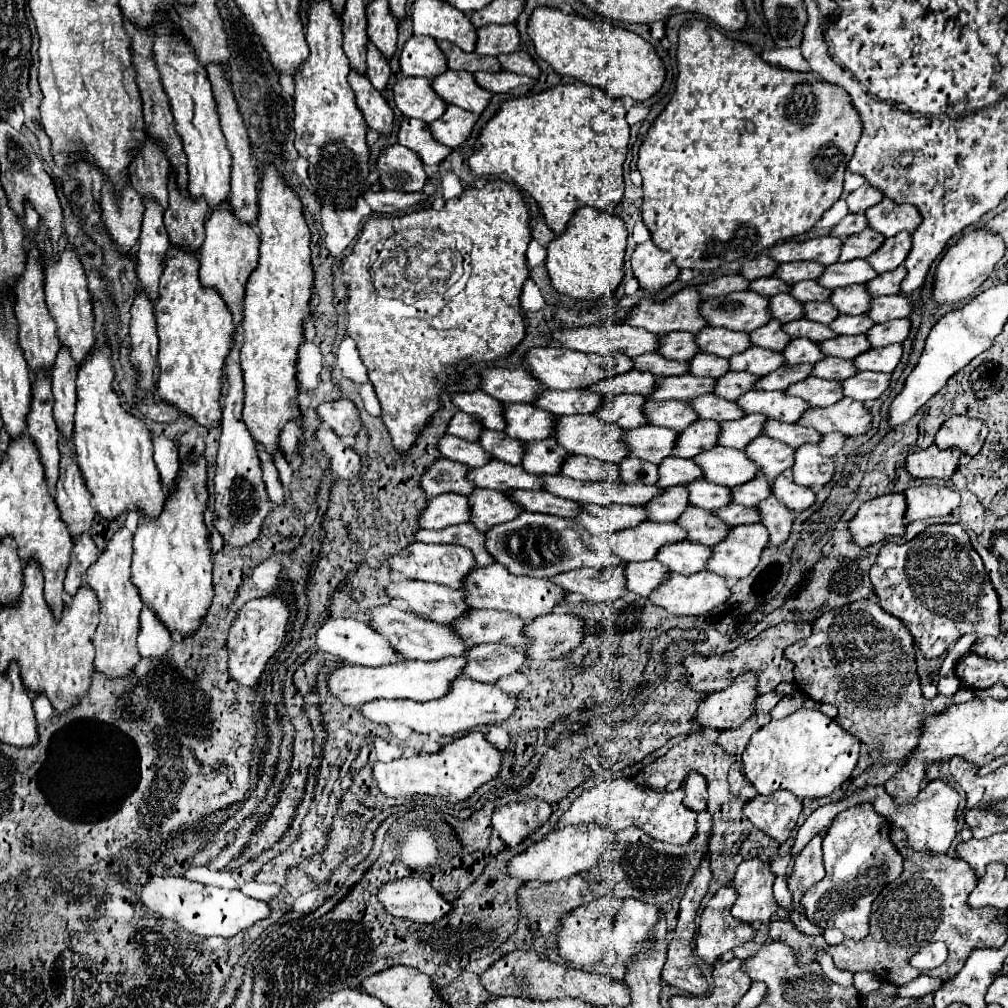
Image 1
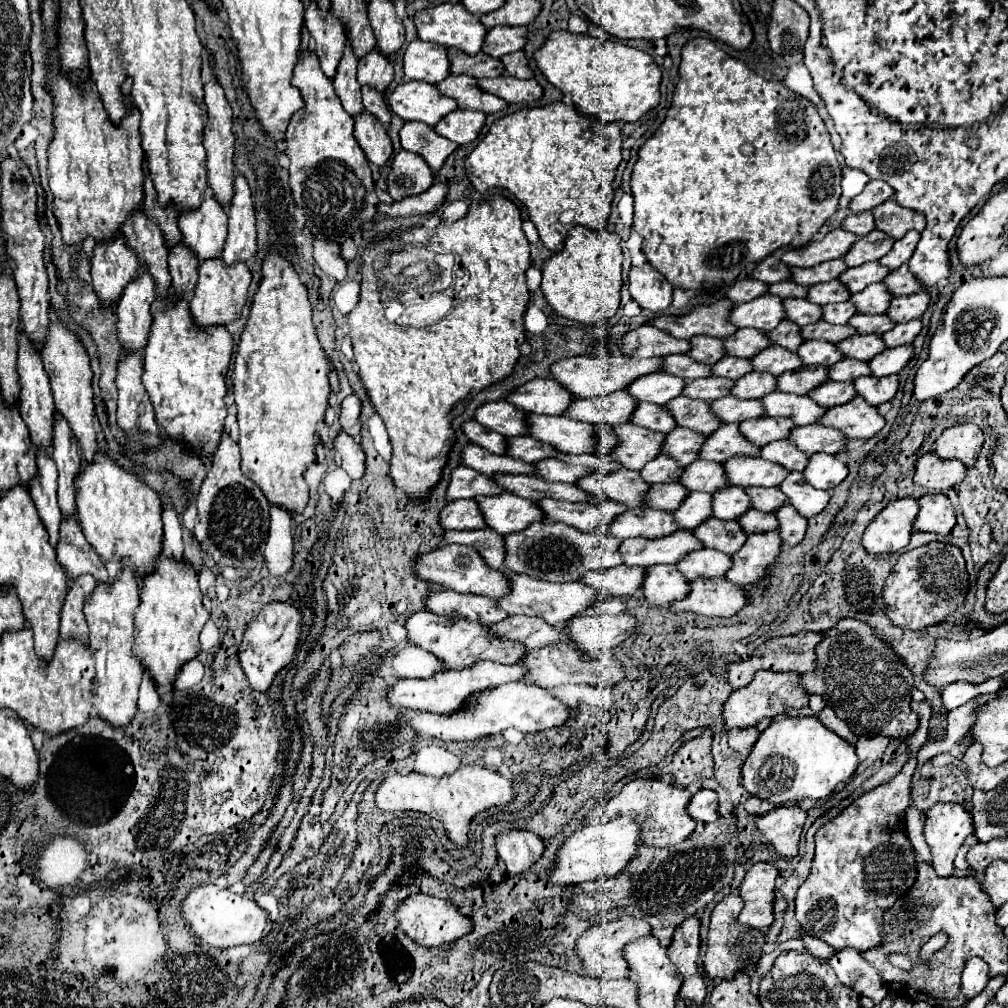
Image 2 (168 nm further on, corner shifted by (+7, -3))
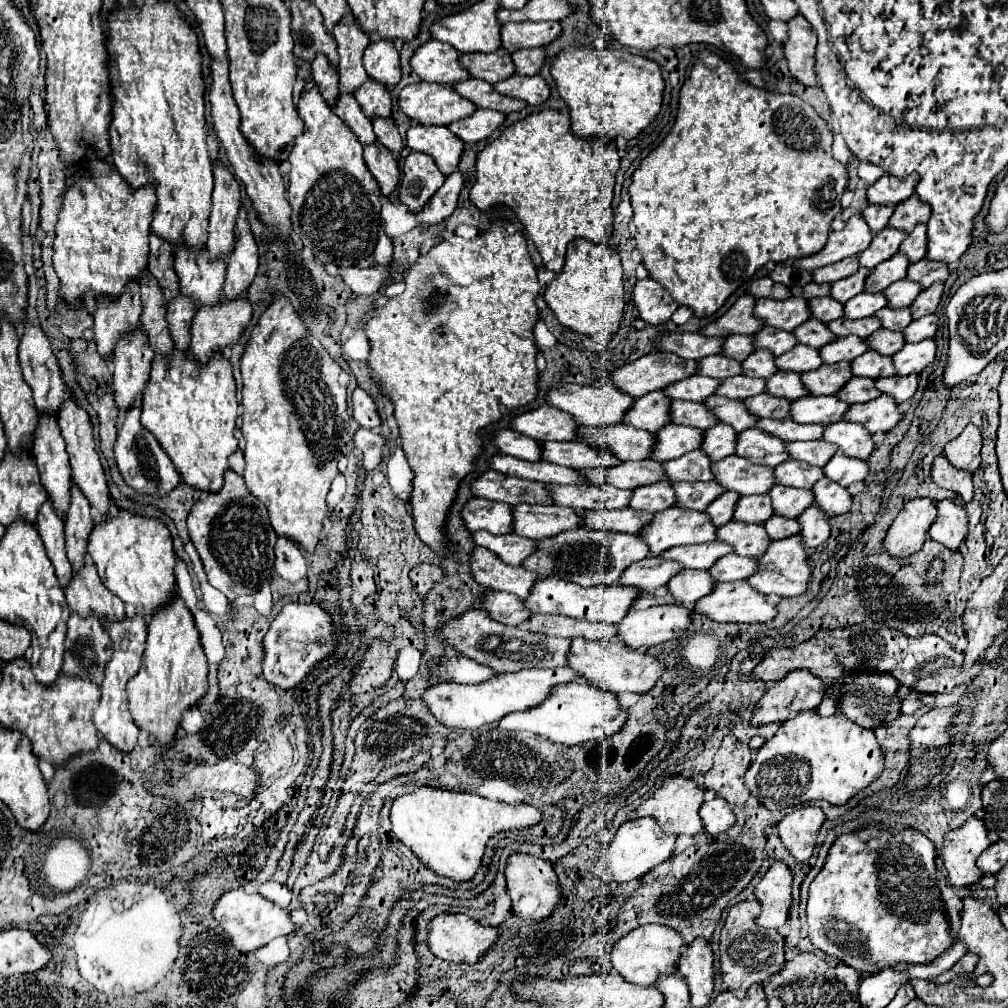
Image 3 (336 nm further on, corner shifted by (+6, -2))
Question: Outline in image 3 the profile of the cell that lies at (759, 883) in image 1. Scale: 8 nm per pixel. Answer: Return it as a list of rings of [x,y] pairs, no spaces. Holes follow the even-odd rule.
[[[775,861],[769,871],[763,875],[761,883],[755,889],[755,897],[763,905],[763,913],[757,917],[759,927],[779,929],[791,911],[793,875],[783,861]]]

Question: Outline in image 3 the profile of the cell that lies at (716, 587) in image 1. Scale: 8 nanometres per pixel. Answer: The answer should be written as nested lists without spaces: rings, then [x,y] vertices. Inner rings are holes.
[[[747,581],[717,583],[715,591],[697,601],[701,615],[719,623],[769,623],[777,615],[777,607],[765,601]]]

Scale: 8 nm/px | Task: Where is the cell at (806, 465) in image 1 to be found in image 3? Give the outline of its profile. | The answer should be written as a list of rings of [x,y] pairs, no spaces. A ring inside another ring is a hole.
[[[837,453],[829,459],[829,463],[823,467],[823,471],[829,479],[837,481],[841,487],[849,487],[855,481],[865,481],[865,477],[869,475],[869,465],[867,465],[867,461]]]

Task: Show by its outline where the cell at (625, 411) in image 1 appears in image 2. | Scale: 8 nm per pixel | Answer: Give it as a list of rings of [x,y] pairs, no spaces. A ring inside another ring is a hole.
[[[638,402],[636,412],[632,412],[630,422],[648,428],[652,432],[670,432],[672,428],[676,428],[674,418],[666,412],[664,406],[656,406],[650,402]]]

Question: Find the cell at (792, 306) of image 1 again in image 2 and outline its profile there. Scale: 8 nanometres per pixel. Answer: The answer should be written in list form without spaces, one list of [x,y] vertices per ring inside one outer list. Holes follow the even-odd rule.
[[[804,298],[784,300],[784,310],[786,310],[786,320],[792,320],[794,324],[800,324],[800,326],[820,320],[820,306]]]

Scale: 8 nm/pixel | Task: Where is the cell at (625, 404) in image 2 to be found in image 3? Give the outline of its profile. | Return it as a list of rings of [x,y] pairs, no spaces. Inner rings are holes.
[[[653,391],[635,401],[635,405],[625,415],[625,423],[645,431],[657,431],[671,423],[669,407],[671,399],[663,391]]]

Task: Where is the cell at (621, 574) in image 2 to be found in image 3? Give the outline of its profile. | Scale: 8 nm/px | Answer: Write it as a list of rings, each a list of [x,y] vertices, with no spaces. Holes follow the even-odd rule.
[[[651,557],[639,563],[633,563],[629,569],[625,569],[619,583],[637,587],[639,591],[645,591],[645,593],[653,593],[655,589],[667,585],[669,579],[681,571],[683,571],[681,563],[667,561],[663,557]]]

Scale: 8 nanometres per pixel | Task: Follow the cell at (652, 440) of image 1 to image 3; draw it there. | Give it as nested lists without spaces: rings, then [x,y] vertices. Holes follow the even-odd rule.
[[[717,423],[715,427],[705,431],[701,449],[713,461],[721,461],[721,459],[735,453],[735,443],[737,443],[737,433],[733,431],[733,427],[725,425],[725,423]]]

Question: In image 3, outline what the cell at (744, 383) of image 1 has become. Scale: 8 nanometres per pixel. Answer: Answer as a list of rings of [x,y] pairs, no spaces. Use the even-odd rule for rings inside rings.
[[[777,371],[767,379],[765,391],[771,395],[781,395],[785,399],[801,399],[809,395],[809,391],[805,391],[805,385],[801,383],[801,375],[795,371]]]

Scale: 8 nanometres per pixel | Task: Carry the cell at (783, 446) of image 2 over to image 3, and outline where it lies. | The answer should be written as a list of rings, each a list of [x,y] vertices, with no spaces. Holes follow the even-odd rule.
[[[823,439],[819,441],[795,441],[795,443],[787,443],[787,451],[793,459],[805,461],[809,465],[817,465],[817,467],[825,467],[825,463],[837,453],[837,445],[835,443],[825,443]]]

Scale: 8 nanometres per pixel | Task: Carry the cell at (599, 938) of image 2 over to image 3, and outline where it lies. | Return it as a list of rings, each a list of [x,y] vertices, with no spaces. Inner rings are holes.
[[[643,925],[629,935],[625,935],[621,941],[615,943],[613,949],[613,965],[619,975],[623,975],[629,983],[641,985],[641,987],[651,987],[657,981],[657,975],[669,975],[669,971],[677,969],[677,961],[681,957],[681,947],[683,947],[681,935],[669,927],[661,925]]]

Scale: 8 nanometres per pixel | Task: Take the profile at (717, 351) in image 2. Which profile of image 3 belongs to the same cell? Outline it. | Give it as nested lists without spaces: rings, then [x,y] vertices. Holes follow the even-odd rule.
[[[729,335],[725,339],[723,355],[737,361],[745,361],[755,349],[757,347],[753,347],[753,335]]]

